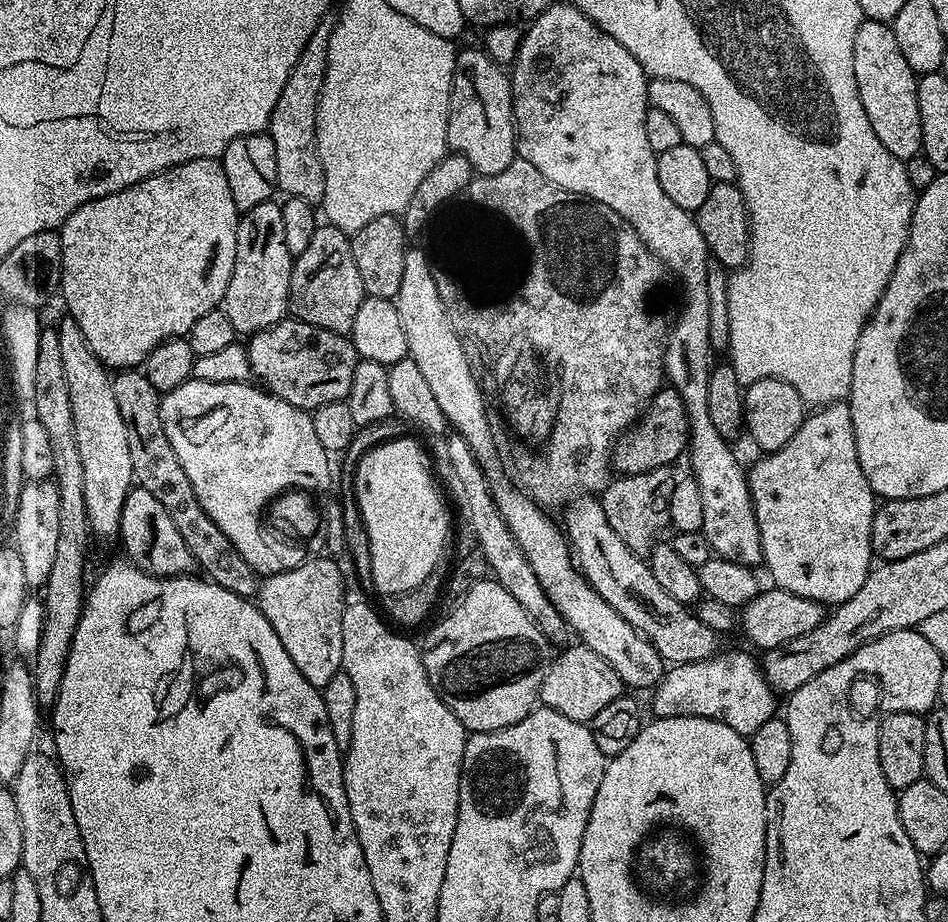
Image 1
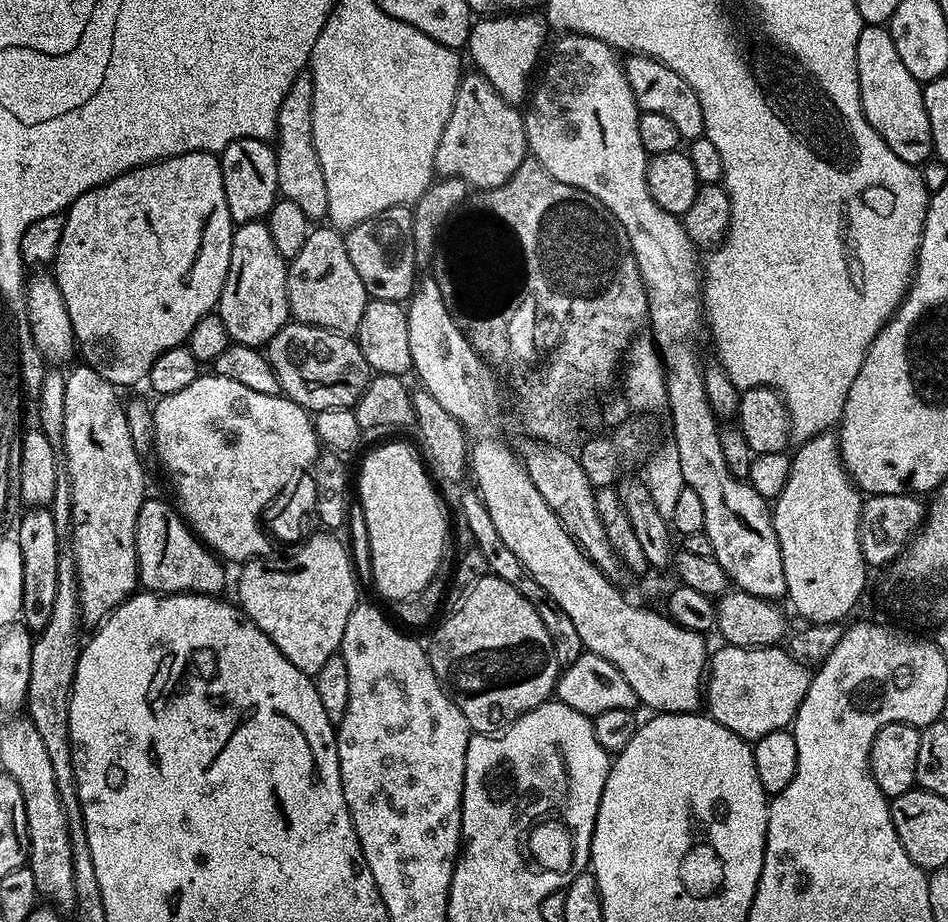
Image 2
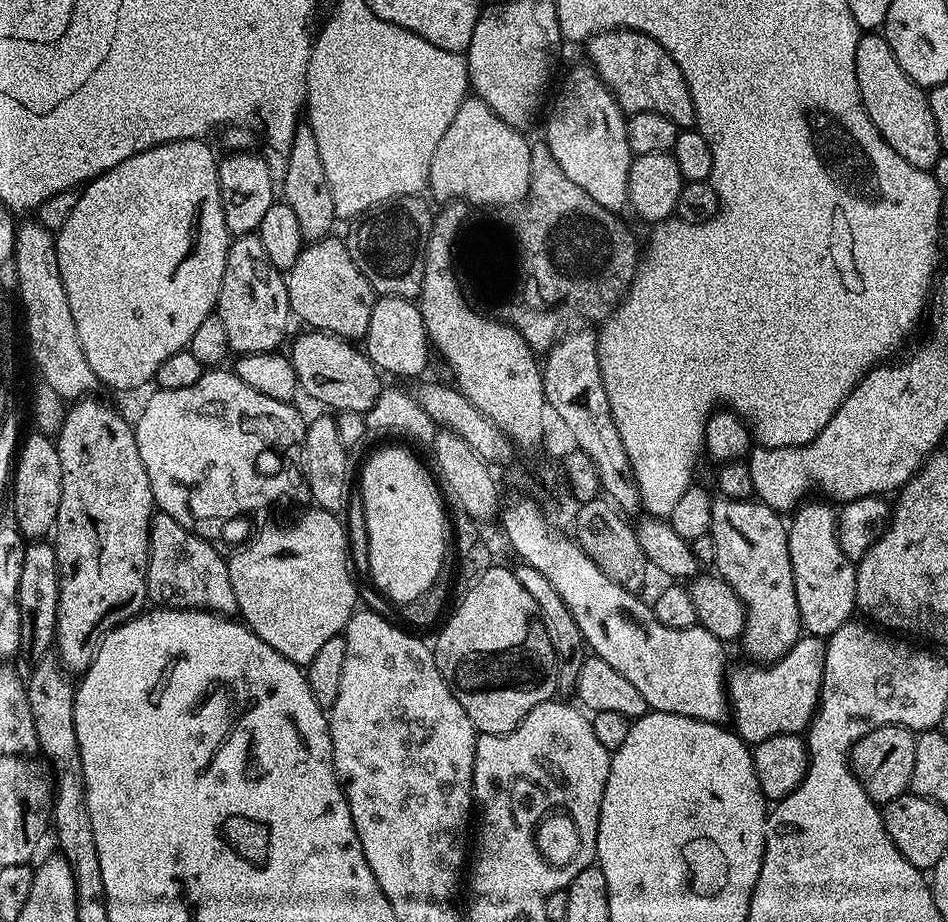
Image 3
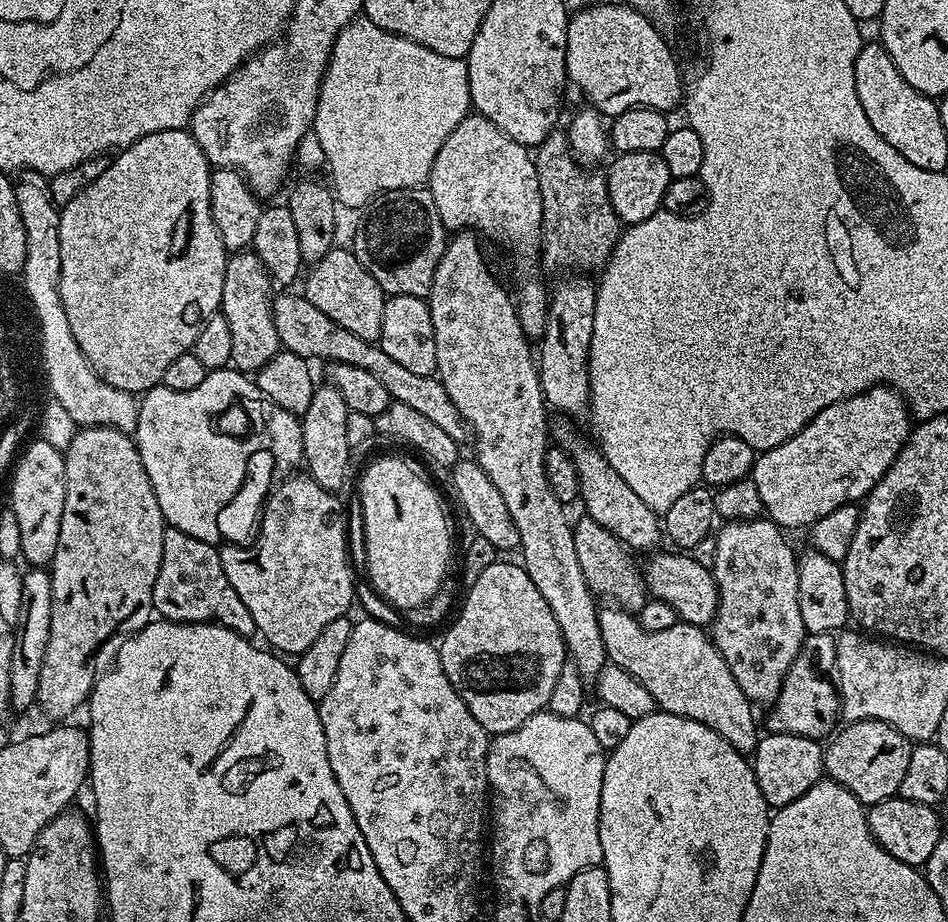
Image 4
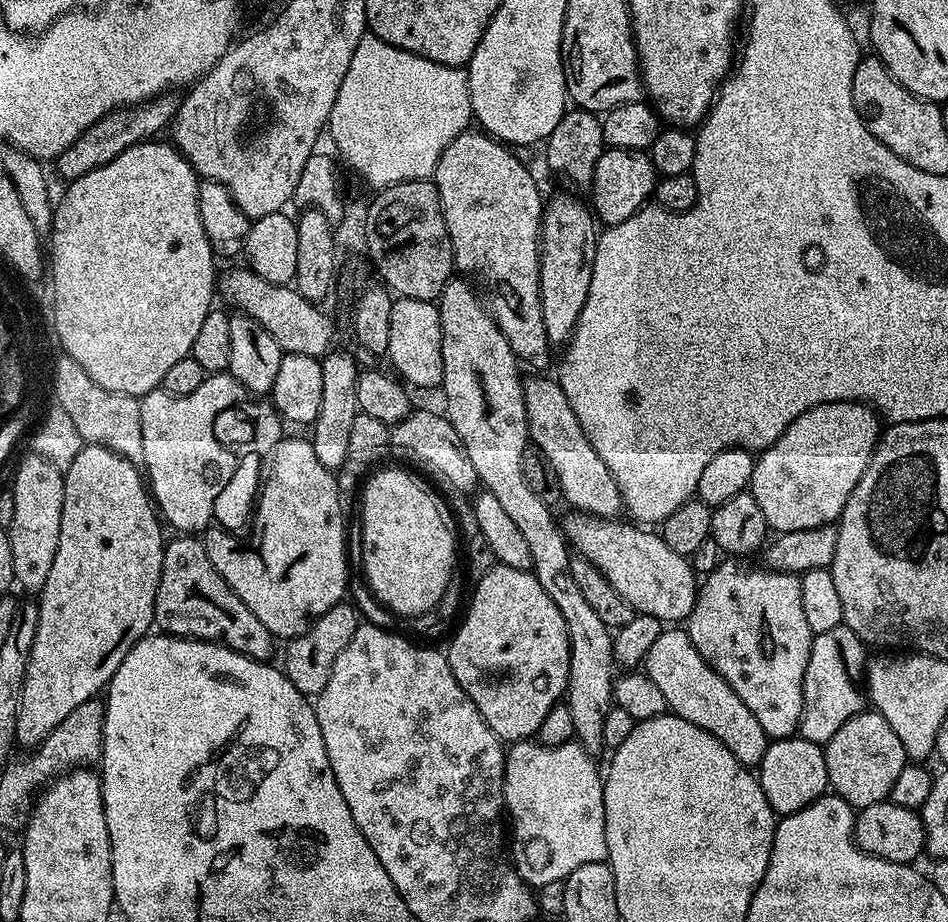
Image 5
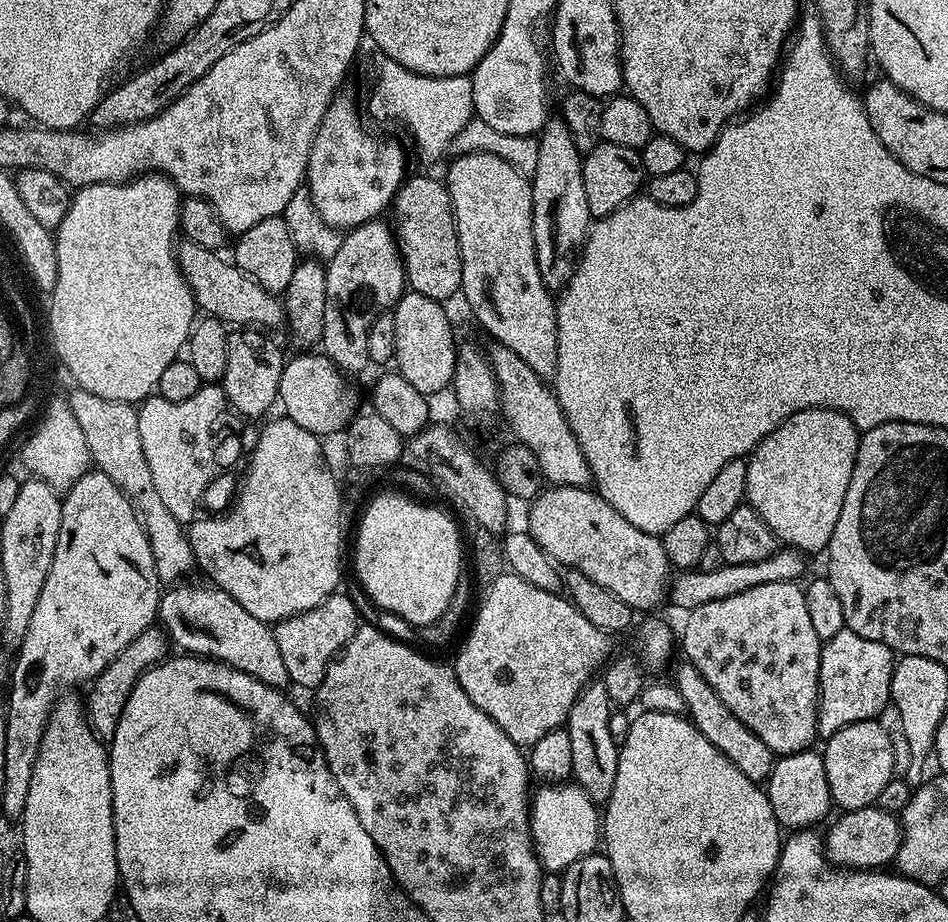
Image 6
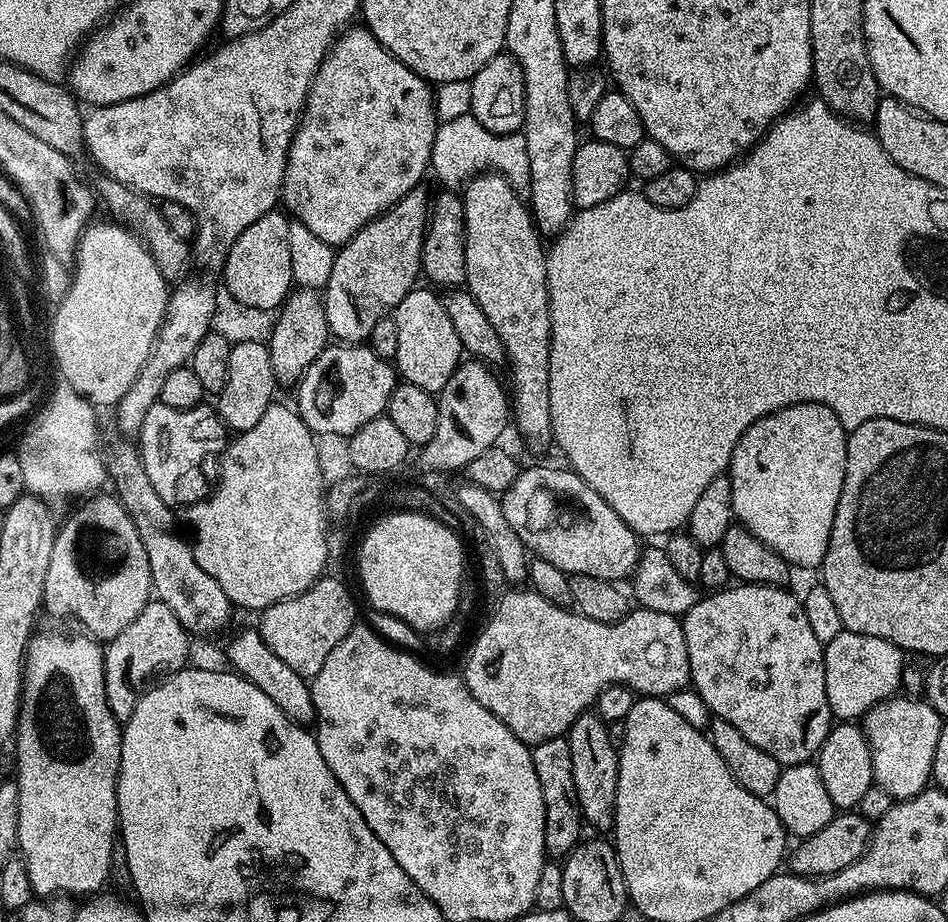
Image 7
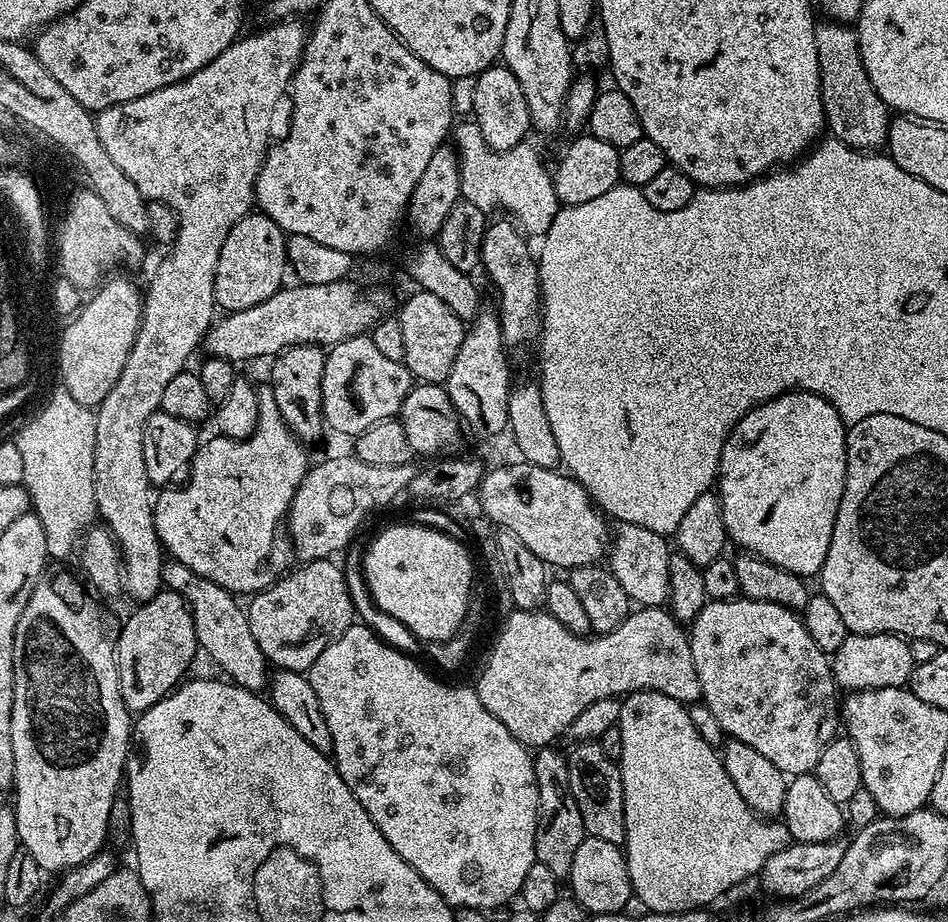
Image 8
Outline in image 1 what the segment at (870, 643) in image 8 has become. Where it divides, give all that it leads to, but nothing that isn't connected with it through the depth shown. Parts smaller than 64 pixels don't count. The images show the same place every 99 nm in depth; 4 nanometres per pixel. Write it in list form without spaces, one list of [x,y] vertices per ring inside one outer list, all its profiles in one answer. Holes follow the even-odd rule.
[[[724,652],[715,656],[669,667],[655,688],[651,689],[652,716],[697,716],[698,718],[710,718],[730,726],[738,735],[750,738],[766,722],[770,722],[776,715],[777,693],[764,677],[764,669],[748,652]]]

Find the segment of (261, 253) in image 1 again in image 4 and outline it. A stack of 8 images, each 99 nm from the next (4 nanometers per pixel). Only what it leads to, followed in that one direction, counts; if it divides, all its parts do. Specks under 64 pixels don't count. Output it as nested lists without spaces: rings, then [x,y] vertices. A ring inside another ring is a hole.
[[[245,250],[229,255],[228,265],[226,266],[226,278],[222,282],[222,302],[220,303],[220,312],[230,322],[230,354],[232,355],[231,367],[238,372],[245,374],[255,374],[259,372],[270,358],[274,358],[276,353],[281,351],[282,345],[278,338],[276,324],[272,320],[272,302],[274,299],[274,281],[268,275],[266,266],[262,258],[258,258],[256,253],[251,250]]]

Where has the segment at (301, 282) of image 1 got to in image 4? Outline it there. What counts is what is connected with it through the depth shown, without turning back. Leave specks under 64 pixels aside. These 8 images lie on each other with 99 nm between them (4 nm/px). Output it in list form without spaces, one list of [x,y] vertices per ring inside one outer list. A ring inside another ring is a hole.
[[[335,246],[331,248],[326,258],[322,258],[320,263],[313,264],[307,269],[303,284],[302,295],[314,306],[323,308],[327,316],[338,322],[338,326],[346,326],[346,330],[358,334],[358,338],[379,341],[386,293],[382,290],[382,286],[378,286],[378,282],[374,282],[370,270],[366,270],[366,266],[362,266],[362,262],[358,262],[356,255],[349,249]],[[324,268],[336,268],[328,280],[328,289],[325,292]]]

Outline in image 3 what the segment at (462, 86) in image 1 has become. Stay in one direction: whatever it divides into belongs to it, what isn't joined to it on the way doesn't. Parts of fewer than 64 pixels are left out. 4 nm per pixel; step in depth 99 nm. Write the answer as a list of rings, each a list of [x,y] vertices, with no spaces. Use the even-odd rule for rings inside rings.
[[[464,99],[458,114],[454,114],[454,122],[450,122],[450,130],[442,134],[442,142],[434,150],[428,175],[430,192],[440,202],[463,198],[472,206],[503,206],[523,200],[532,177],[532,144],[524,134],[508,125],[486,101]]]

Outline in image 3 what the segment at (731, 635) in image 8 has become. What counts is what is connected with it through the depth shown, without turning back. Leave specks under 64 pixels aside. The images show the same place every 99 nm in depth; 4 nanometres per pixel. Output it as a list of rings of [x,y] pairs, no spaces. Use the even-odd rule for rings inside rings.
[[[755,499],[712,500],[712,525],[710,535],[714,538],[716,551],[715,571],[738,594],[744,603],[744,635],[742,645],[756,662],[771,662],[786,655],[802,635],[802,625],[798,614],[798,598],[794,594],[794,570],[788,549],[788,530],[781,513]]]

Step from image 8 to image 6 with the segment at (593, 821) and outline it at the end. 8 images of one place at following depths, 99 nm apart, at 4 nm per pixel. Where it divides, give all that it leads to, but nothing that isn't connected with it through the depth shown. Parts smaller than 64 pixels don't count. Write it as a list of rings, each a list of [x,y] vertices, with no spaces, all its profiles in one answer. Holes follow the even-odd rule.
[[[589,682],[578,694],[566,721],[574,758],[571,779],[598,806],[607,805],[614,790],[614,778],[618,778],[620,749],[610,738],[609,731],[609,721],[613,711],[604,683]]]

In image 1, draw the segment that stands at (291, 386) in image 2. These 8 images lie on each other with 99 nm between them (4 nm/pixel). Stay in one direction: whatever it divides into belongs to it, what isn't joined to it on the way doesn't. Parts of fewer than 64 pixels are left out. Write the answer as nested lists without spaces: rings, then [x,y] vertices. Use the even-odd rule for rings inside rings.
[[[285,318],[266,330],[251,333],[247,337],[246,347],[253,377],[273,396],[305,410],[315,410],[330,402],[347,401],[350,382],[354,380],[358,363],[356,348],[347,335],[315,328],[295,318]]]

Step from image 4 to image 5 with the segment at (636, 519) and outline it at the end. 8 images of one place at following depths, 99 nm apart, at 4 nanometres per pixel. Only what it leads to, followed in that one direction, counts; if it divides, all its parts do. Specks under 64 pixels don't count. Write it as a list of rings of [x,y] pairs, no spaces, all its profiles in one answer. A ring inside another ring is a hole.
[[[536,374],[533,380],[524,380],[524,401],[528,419],[528,439],[548,461],[558,474],[560,490],[565,501],[573,504],[579,513],[605,518],[616,518],[625,511],[624,499],[610,474],[610,466],[598,458],[582,422],[578,422],[562,386],[555,379],[547,380],[544,374]]]

